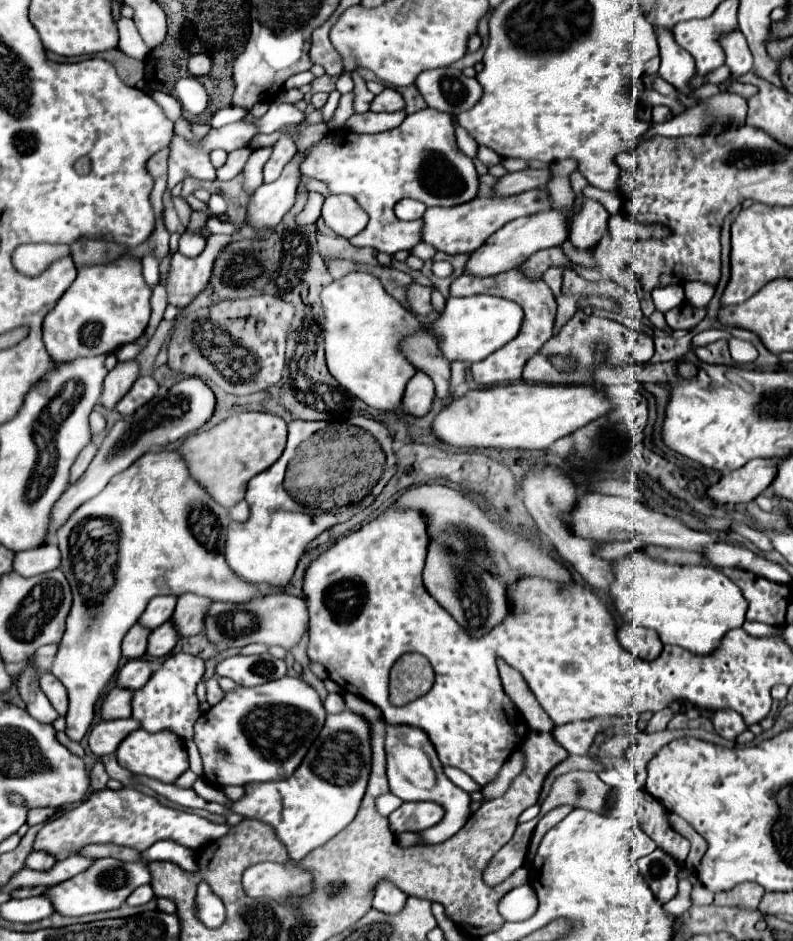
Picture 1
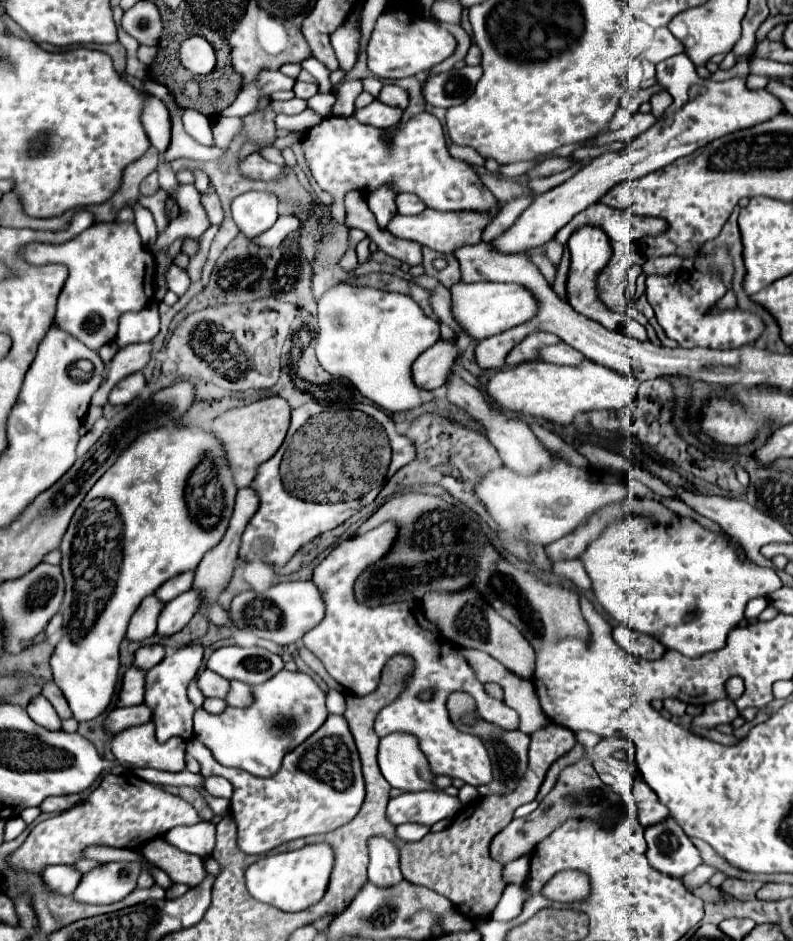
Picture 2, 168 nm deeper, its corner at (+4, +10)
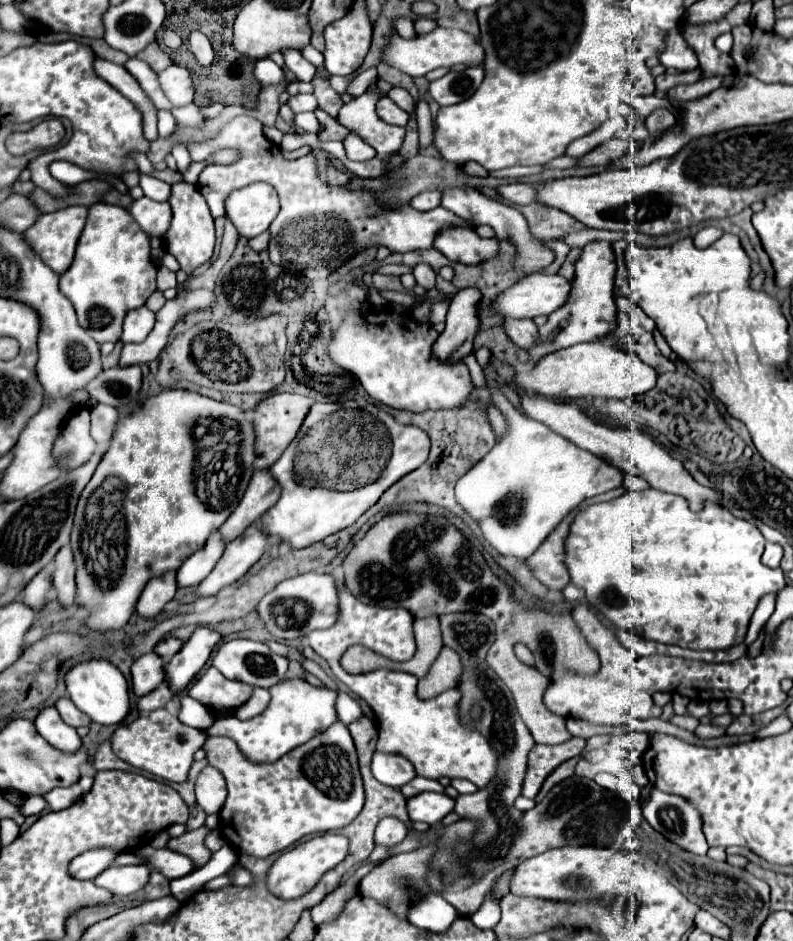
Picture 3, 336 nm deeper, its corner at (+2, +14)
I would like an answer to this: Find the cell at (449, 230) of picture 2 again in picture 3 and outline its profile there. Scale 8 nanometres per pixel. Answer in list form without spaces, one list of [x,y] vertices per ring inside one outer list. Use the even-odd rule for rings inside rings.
[[[237,116],[233,118],[219,134],[217,138],[203,142],[203,144],[189,144],[189,152],[193,162],[205,160],[209,154],[213,154],[219,148],[237,148],[241,152],[241,158],[231,164],[231,166],[207,166],[201,174],[199,174],[199,182],[197,188],[199,192],[205,196],[213,218],[221,218],[225,216],[225,200],[233,190],[239,190],[243,186],[249,186],[253,182],[267,182],[271,184],[279,198],[281,198],[281,212],[277,214],[277,218],[273,220],[269,232],[271,232],[271,244],[269,244],[269,256],[275,264],[281,264],[285,268],[297,270],[303,276],[307,276],[309,280],[313,278],[327,278],[337,266],[341,266],[349,256],[361,252],[363,248],[377,244],[377,246],[387,246],[391,252],[409,252],[409,250],[423,250],[423,248],[433,248],[433,242],[437,238],[437,234],[445,228],[453,228],[453,226],[469,226],[473,228],[473,224],[469,224],[467,220],[455,216],[453,212],[445,210],[443,206],[437,206],[433,210],[427,212],[417,212],[415,208],[409,208],[409,204],[399,206],[395,210],[383,210],[381,206],[375,202],[375,198],[369,192],[363,190],[345,190],[341,186],[329,186],[323,180],[319,180],[317,176],[317,166],[315,166],[315,158],[313,154],[307,154],[299,160],[285,160],[281,156],[281,150],[277,144],[273,144],[271,140],[267,140],[263,136],[263,124],[251,116]]]

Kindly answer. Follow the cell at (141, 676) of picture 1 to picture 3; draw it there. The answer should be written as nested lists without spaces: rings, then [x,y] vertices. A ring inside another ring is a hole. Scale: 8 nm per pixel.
[[[167,638],[167,640],[161,640],[161,642],[157,642],[155,644],[155,648],[153,648],[153,652],[157,654],[157,656],[161,656],[163,660],[169,660],[171,656],[175,656],[175,652],[181,648],[181,640],[177,640],[177,638]]]

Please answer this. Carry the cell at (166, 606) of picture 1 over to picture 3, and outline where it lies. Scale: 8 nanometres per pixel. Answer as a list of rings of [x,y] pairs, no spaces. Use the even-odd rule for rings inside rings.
[[[213,532],[213,538],[207,540],[207,544],[197,550],[193,556],[189,556],[183,566],[177,570],[177,586],[179,588],[189,588],[189,586],[197,586],[217,564],[217,560],[221,558],[225,550],[225,544],[219,536],[219,532]]]

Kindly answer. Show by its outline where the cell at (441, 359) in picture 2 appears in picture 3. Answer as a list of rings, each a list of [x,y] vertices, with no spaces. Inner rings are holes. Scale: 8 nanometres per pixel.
[[[459,290],[447,312],[447,326],[433,344],[433,356],[443,362],[463,362],[473,352],[473,338],[477,334],[477,302],[481,300],[479,290]]]

